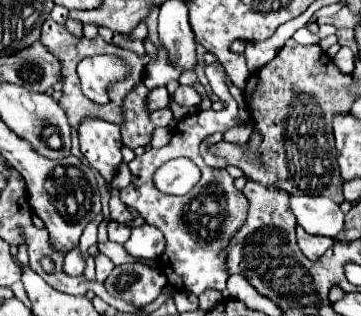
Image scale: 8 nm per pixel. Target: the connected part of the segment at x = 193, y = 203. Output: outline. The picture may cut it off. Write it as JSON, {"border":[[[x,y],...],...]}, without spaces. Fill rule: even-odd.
{"border":[[[228,104],[222,110],[200,110],[194,112],[186,118],[182,118],[172,134],[170,144],[162,148],[152,148],[150,152],[144,152],[136,156],[128,168],[132,172],[132,182],[120,190],[120,200],[136,210],[148,224],[156,226],[166,240],[166,248],[162,256],[158,258],[158,270],[168,278],[170,286],[178,292],[188,292],[188,294],[200,294],[206,288],[216,288],[224,290],[228,274],[224,266],[224,256],[226,252],[220,252],[228,246],[230,238],[240,230],[248,216],[248,198],[242,196],[240,190],[234,188],[232,176],[228,176],[226,170],[216,170],[210,168],[202,162],[202,156],[198,152],[200,142],[214,134],[214,132],[226,132],[234,126],[240,126],[238,118],[238,104]],[[172,158],[190,158],[202,172],[200,182],[184,196],[170,196],[160,192],[154,186],[154,172],[160,168],[164,162]]]}

